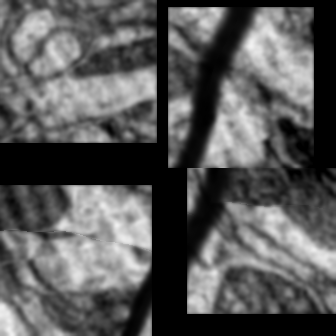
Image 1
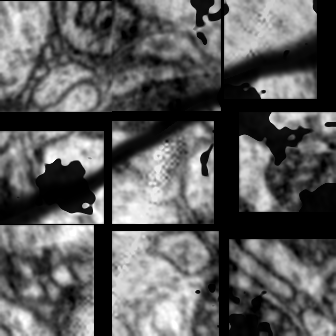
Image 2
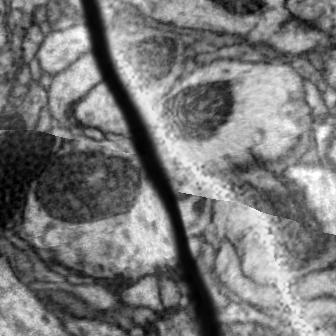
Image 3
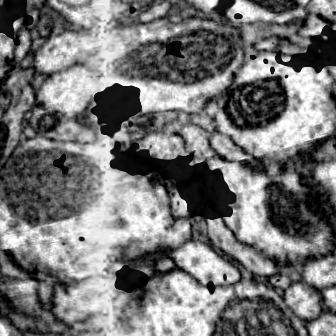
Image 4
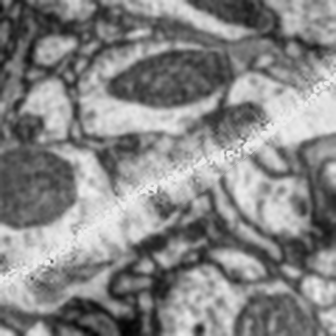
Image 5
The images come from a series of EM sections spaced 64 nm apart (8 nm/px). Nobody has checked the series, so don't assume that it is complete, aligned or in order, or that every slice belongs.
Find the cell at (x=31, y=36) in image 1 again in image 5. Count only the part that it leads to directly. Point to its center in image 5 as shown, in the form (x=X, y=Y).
(x=49, y=50)

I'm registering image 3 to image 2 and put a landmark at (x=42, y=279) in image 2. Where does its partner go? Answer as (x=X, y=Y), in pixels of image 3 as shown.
(x=131, y=294)

